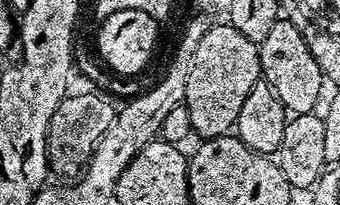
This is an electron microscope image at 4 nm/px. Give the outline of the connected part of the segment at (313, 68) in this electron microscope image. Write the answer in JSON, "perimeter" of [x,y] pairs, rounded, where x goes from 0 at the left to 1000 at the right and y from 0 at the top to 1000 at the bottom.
{"perimeter":[[[824,93],[788,151],[788,190],[759,220],[759,283],[765,288],[768,390],[785,395],[812,444],[824,502],[856,556],[921,551],[938,522],[935,468],[947,454],[953,380],[918,249],[906,249],[906,210],[894,210],[894,171],[850,93]]]}

